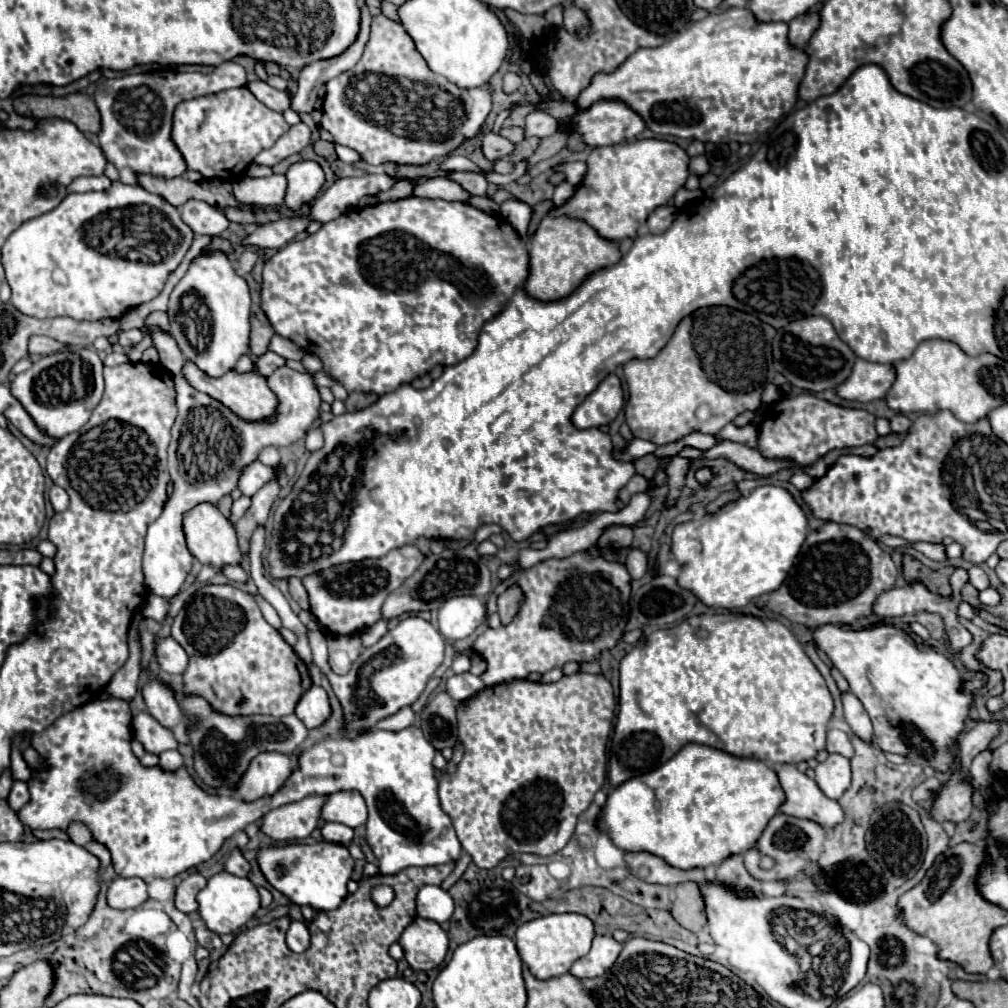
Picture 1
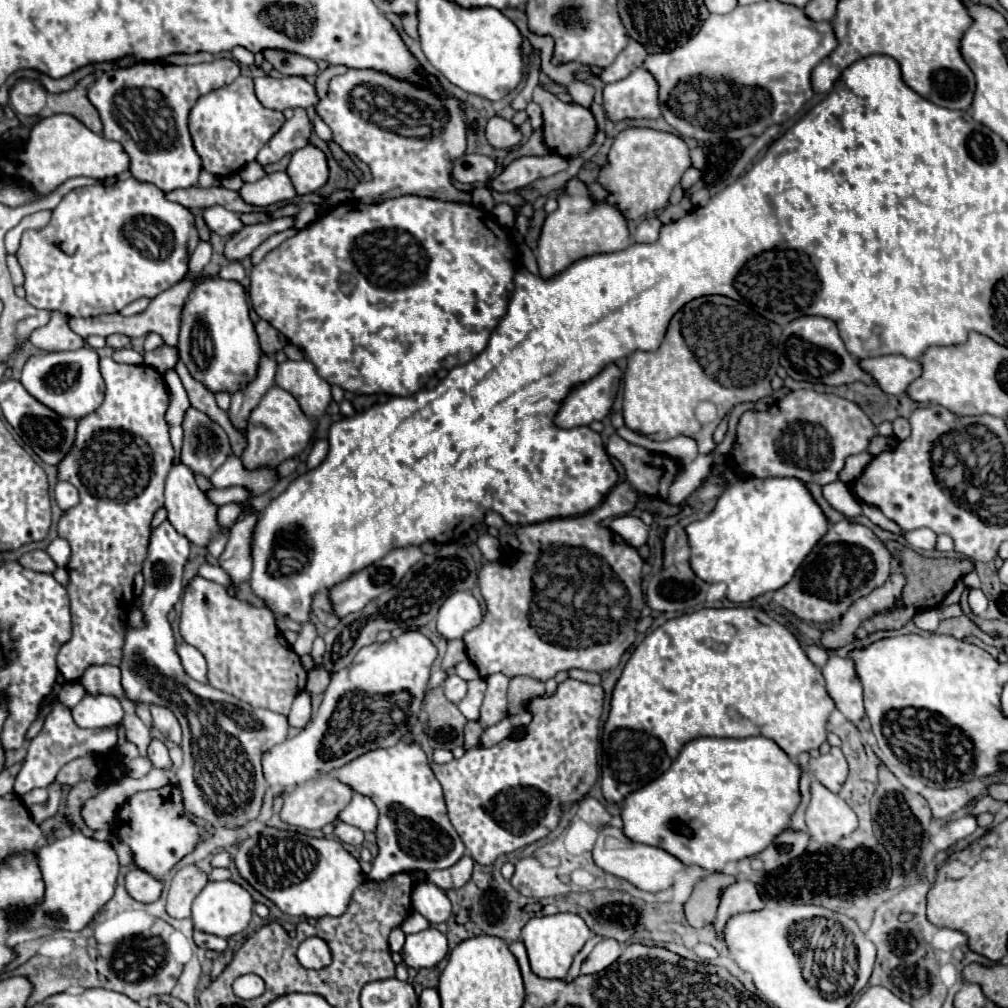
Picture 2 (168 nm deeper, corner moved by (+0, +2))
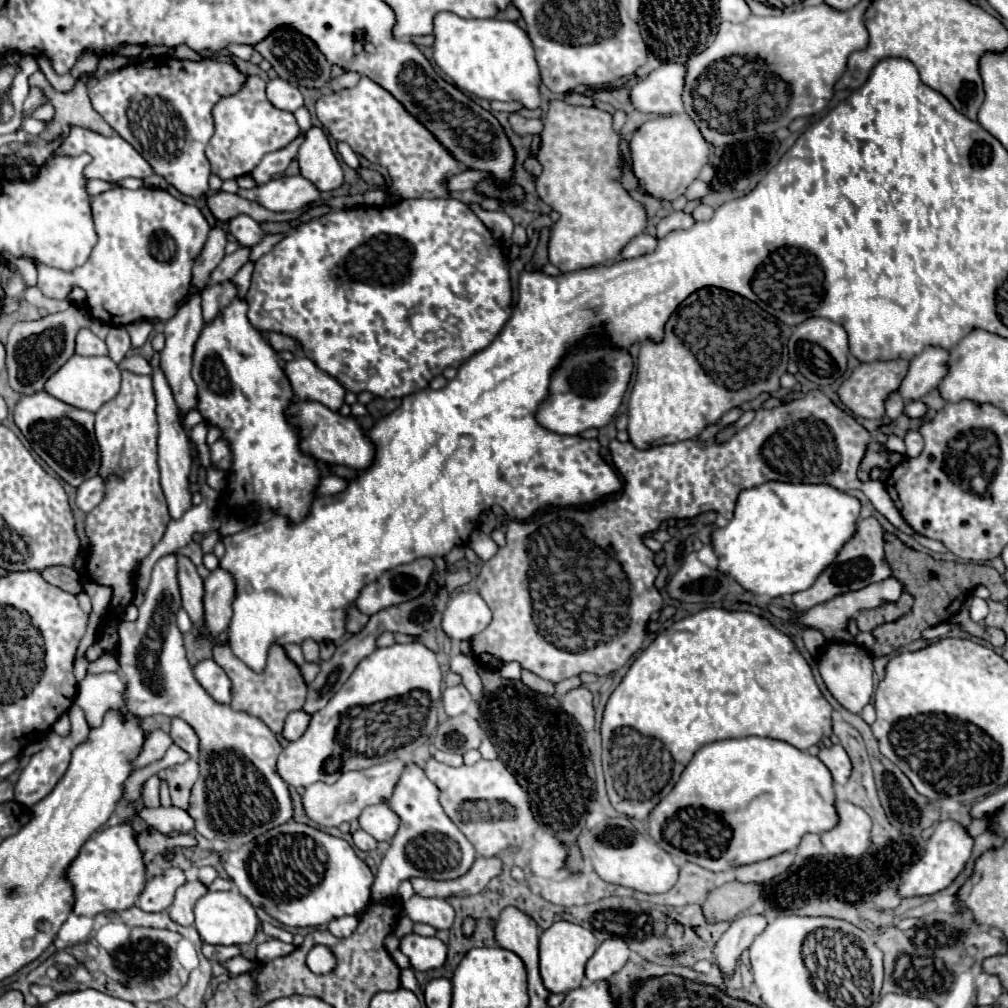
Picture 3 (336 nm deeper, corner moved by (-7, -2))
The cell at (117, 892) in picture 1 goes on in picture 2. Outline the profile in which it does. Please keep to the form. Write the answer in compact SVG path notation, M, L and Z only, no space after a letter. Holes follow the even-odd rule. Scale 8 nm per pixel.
M131 870L125 874L125 890L137 902L143 902L143 904L155 902L161 894L161 888L163 888L163 884L155 878L151 878L147 872Z

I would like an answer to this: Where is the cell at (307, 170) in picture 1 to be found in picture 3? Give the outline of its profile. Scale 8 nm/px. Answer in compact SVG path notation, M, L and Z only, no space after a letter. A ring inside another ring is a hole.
M312 126L304 132L304 142L298 150L300 172L310 180L318 190L334 190L342 186L342 166L334 156L330 142L322 128Z

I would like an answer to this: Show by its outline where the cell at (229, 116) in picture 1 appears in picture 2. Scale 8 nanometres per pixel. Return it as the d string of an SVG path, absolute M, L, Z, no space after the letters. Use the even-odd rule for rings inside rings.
M239 76L233 84L213 90L197 100L189 112L189 132L203 168L217 178L237 174L247 162L255 160L257 152L269 142L269 138L283 126L285 116L277 110L265 108L255 92L253 80Z

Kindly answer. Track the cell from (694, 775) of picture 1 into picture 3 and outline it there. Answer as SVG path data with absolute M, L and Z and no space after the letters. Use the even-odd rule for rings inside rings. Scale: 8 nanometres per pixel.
M748 736L748 738L738 738L738 740L720 740L720 742L712 742L702 746L692 762L686 766L686 770L682 772L678 784L674 786L674 790L660 800L660 804L654 808L654 812L648 818L648 834L650 838L662 846L668 854L678 856L682 860L694 862L706 870L712 872L722 872L722 870L732 870L740 864L752 864L752 862L760 862L766 858L772 858L776 854L788 852L788 850L796 850L802 836L804 834L822 834L828 832L830 828L834 828L838 824L838 812L836 812L836 792L834 792L834 778L830 774L830 770L818 760L818 756L812 756L804 750L798 750L794 746L790 746L788 742L780 742L780 740L770 740L770 738L758 738L758 736Z

